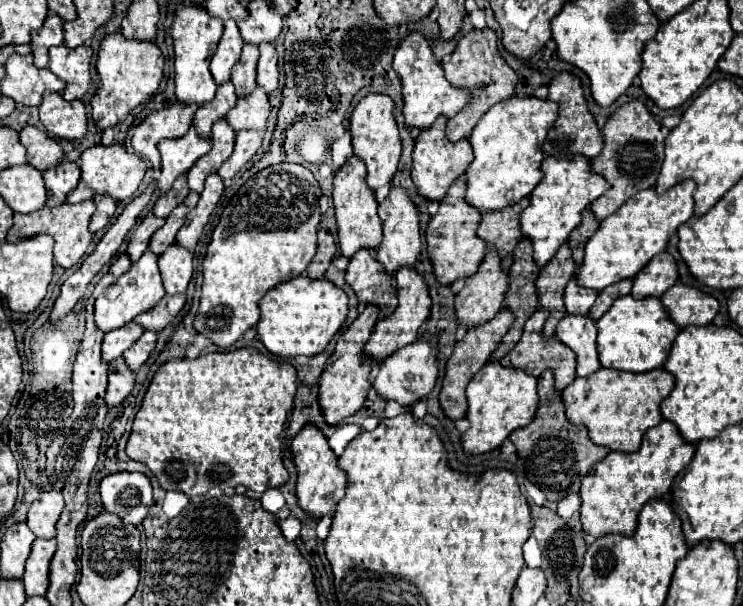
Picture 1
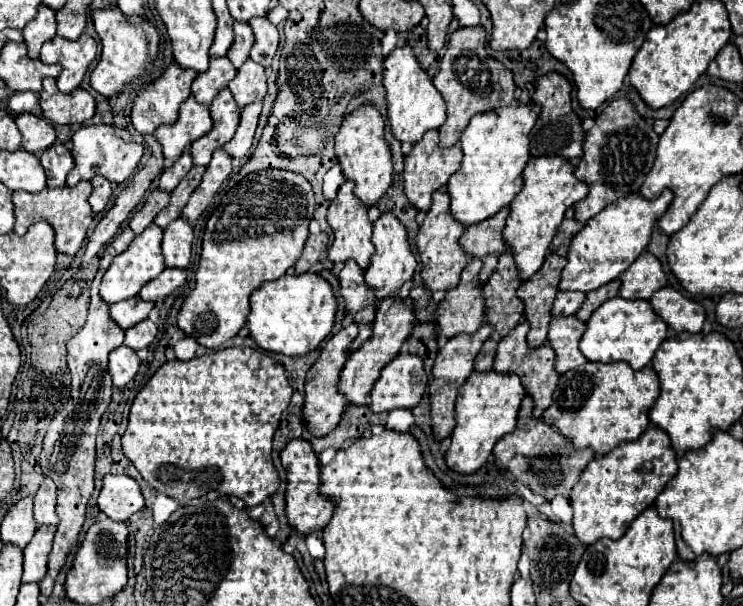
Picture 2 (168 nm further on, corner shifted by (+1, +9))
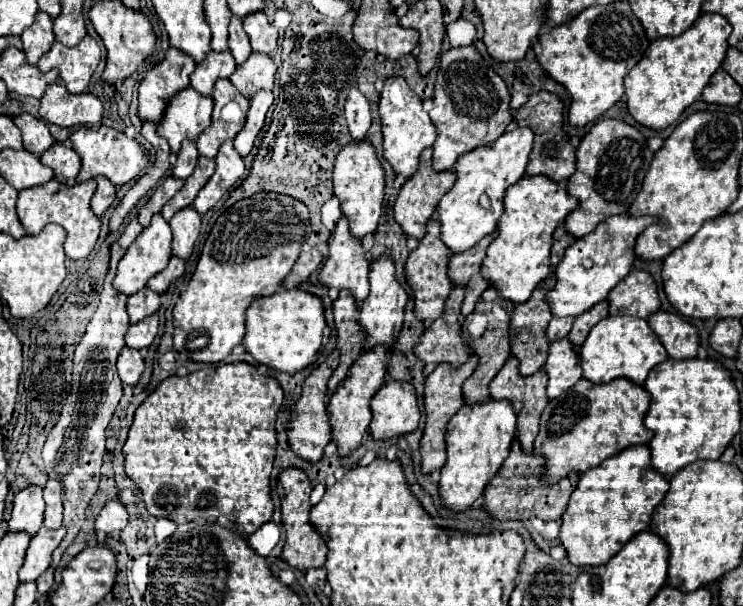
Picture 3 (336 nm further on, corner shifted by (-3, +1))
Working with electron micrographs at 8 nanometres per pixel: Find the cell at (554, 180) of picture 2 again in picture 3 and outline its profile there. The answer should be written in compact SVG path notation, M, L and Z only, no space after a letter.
M545 176L521 178L507 188L503 198L503 216L497 220L497 238L487 248L487 258L481 262L481 276L493 286L503 300L521 304L531 292L551 274L551 242L555 228L577 208L577 200L567 194L563 184L555 184Z

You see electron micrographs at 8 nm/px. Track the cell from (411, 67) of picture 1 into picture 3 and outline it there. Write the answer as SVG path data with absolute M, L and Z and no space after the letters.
M393 76L383 84L383 92L379 98L379 118L381 118L381 134L383 134L383 158L391 164L395 174L411 178L417 170L419 156L425 148L433 146L435 126L427 112L423 112L421 98L417 98L407 82L401 76Z

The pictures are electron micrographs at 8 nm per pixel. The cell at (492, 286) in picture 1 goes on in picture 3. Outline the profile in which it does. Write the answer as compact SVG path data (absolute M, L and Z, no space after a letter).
M453 288L445 300L443 314L423 332L417 346L413 348L415 356L425 364L451 364L453 368L467 362L469 352L463 342L461 326L459 326L459 308L463 302L463 292Z

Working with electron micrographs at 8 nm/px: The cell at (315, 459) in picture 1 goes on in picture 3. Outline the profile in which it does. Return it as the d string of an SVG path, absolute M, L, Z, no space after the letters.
M287 468L279 476L277 482L277 494L281 498L281 524L287 532L287 542L281 554L281 560L287 562L291 568L299 572L307 572L311 568L321 568L327 558L327 546L319 534L315 534L315 528L309 524L309 494L313 486L309 478L303 474L303 470L297 468Z

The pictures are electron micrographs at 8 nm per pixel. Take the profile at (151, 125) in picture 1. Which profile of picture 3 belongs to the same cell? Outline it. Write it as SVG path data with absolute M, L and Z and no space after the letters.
M169 48L165 58L155 64L139 84L139 118L161 122L169 98L189 86L193 70L195 60L189 54Z

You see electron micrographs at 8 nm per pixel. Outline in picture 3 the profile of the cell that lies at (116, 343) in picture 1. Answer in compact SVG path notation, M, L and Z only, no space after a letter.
M147 286L143 290L131 294L127 300L127 312L129 312L131 324L143 320L143 316L155 314L157 310L159 310L159 294Z

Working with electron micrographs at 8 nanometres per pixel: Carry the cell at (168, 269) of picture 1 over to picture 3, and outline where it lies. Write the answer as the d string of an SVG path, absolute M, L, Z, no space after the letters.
M187 206L177 212L169 224L173 230L173 254L187 260L201 230L201 214L193 206Z

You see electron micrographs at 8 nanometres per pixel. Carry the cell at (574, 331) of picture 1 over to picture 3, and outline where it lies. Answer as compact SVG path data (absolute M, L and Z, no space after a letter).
M565 338L549 346L549 356L543 366L549 376L547 396L557 398L561 392L573 388L581 380L577 348L571 346Z

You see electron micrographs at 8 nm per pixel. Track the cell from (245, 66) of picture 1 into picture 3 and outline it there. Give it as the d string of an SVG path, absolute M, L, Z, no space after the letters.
M231 16L229 22L229 50L237 64L243 64L243 60L247 60L247 56L251 54L251 44L247 40L247 34L243 32L241 18L237 16Z

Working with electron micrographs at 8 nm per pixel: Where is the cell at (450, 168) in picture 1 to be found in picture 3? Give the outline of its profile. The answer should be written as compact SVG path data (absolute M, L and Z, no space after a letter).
M427 148L423 154L421 154L421 162L419 162L419 168L417 172L405 182L405 186L401 188L397 200L395 200L395 206L393 206L393 214L395 214L395 222L401 226L403 234L407 238L417 238L421 240L425 236L425 224L427 220L431 220L433 212L435 212L435 204L439 204L439 200L451 190L453 182L455 182L455 172L435 172L431 168L431 148Z

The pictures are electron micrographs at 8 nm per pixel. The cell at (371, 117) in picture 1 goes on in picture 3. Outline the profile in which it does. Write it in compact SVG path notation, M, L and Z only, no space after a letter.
M367 140L343 146L333 168L333 194L339 200L341 212L347 218L349 230L355 238L361 240L363 236L375 232L383 206L383 190L385 190L385 174L381 162L375 156L375 148Z

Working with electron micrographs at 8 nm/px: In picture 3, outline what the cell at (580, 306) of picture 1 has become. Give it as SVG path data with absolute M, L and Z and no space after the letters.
M553 318L547 326L547 340L549 342L555 342L555 340L561 340L569 334L571 330L571 324L573 320L567 320L567 318Z

